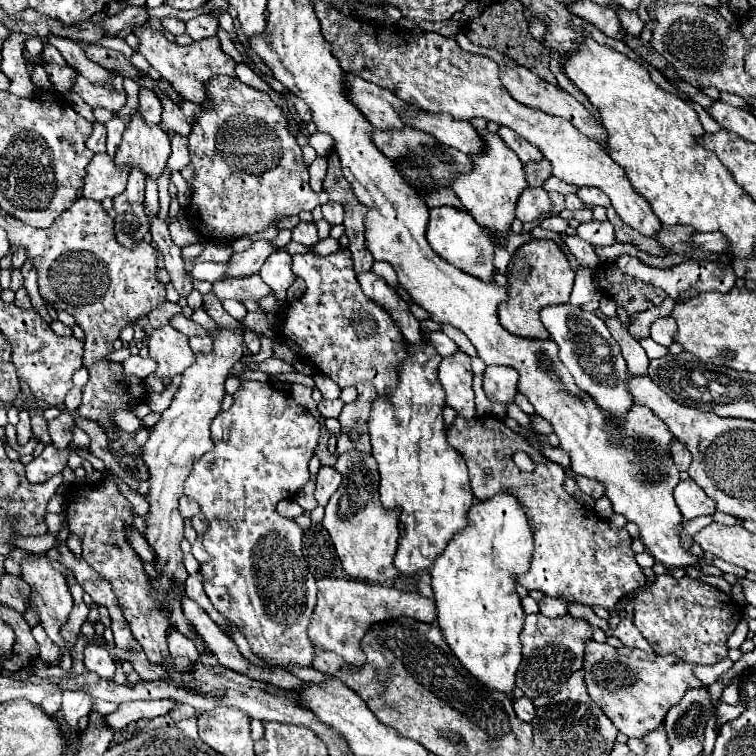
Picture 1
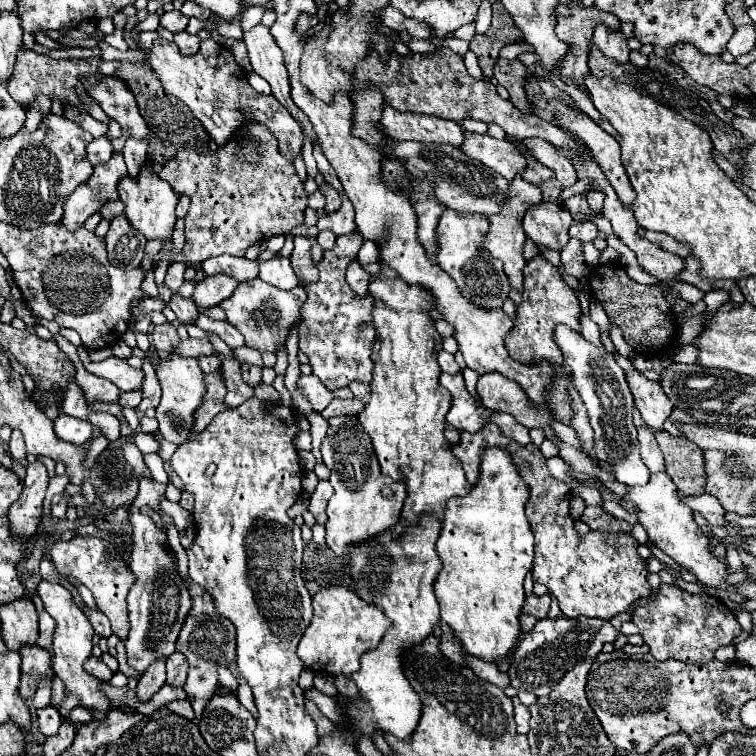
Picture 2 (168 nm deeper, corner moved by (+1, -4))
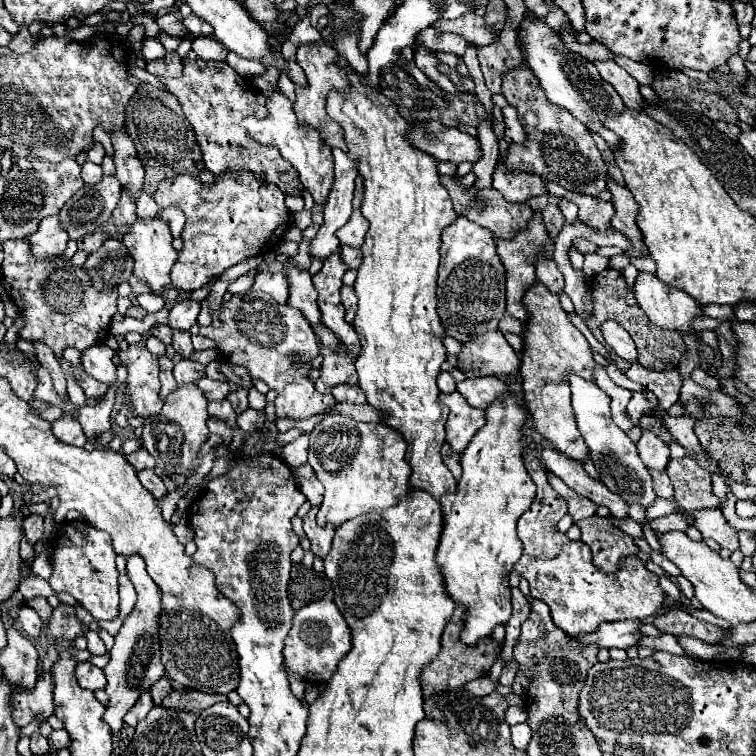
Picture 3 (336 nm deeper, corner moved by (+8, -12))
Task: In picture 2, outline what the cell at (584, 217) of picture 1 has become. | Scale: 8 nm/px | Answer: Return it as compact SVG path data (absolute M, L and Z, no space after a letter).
M574 222L570 228L570 236L582 242L592 242L598 236L598 228L594 222Z

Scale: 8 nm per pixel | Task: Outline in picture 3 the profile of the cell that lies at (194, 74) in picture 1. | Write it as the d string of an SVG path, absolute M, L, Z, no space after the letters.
M191 50L185 58L185 72L179 78L159 76L165 90L177 96L185 118L191 122L203 152L205 166L215 176L225 172L225 168L249 168L251 172L257 172L277 184L285 194L301 194L303 184L299 182L297 170L287 160L283 160L277 148L257 144L241 128L241 120L245 116L265 118L265 94L255 92L249 82L241 78L229 64L221 62L221 70L213 64L215 62L205 62Z

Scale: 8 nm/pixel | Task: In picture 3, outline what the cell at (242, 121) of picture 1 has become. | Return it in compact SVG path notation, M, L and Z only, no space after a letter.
M225 170L213 184L203 184L189 174L181 174L175 182L159 182L153 198L159 208L177 206L187 216L181 234L183 250L171 268L171 284L183 292L201 288L233 264L275 250L291 224L283 190L249 170Z

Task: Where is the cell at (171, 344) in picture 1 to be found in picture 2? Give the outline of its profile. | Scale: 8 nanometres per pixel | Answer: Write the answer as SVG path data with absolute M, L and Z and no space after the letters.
M172 354L170 360L158 360L156 376L162 386L162 400L156 408L156 420L158 420L158 432L164 440L180 446L188 440L188 432L192 432L192 412L202 404L204 398L204 372L200 370L198 362L194 358L184 358L178 354Z

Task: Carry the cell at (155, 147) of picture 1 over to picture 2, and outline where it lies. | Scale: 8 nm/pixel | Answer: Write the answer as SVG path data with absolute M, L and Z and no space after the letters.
M142 166L140 174L134 178L124 178L118 186L120 200L126 204L126 218L128 222L146 238L146 240L160 240L168 242L172 238L172 230L176 224L176 204L178 194L174 194L172 186L158 178L158 174L150 172L146 166Z

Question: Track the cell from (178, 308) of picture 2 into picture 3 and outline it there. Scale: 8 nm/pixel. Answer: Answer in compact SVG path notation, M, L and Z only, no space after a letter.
M173 330L173 348L175 348L183 358L189 358L189 354L193 352L193 346L191 346L191 332Z

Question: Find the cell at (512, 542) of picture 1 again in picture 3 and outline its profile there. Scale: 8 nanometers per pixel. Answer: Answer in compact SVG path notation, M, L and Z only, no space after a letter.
M503 396L495 400L487 410L487 424L473 436L465 452L461 454L463 476L457 482L459 490L453 496L443 496L441 510L443 510L443 532L441 542L437 548L435 562L443 576L445 590L449 598L457 604L465 606L465 620L461 642L467 646L475 646L483 638L489 638L499 624L507 624L511 616L511 586L509 586L509 572L513 570L515 562L523 554L523 544L517 538L517 520L535 496L535 484L529 478L523 458L521 458L521 426L525 424L525 410L517 406L513 396Z

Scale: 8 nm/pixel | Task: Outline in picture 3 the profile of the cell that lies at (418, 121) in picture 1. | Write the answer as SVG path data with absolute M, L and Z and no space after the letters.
M503 162L495 166L493 188L497 188L509 202L525 202L531 196L547 192L539 176L517 172L517 170L507 170Z

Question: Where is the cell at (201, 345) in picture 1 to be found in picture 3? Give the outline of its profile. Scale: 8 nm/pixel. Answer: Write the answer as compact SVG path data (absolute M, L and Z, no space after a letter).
M201 378L197 380L197 386L203 390L203 394L209 400L221 400L229 394L229 382L227 380L213 380L213 378Z

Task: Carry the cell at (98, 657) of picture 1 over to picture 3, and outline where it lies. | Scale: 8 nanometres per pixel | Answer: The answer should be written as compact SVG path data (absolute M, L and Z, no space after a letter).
M81 662L77 664L77 672L75 672L75 678L79 682L81 688L87 688L87 690L99 690L99 688L105 688L105 674L101 668L95 668L93 664L89 662Z

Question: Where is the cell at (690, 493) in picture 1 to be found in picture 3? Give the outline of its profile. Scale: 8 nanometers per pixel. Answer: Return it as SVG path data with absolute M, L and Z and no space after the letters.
M705 508L697 512L687 512L693 518L693 526L703 534L703 538L713 538L721 548L737 550L737 532L727 524L719 508Z

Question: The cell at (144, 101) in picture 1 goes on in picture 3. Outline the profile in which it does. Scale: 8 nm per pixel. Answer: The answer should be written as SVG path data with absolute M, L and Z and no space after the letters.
M127 190L121 192L121 200L117 204L117 208L113 210L113 218L117 222L117 228L119 228L119 236L125 234L125 228L129 228L129 224L133 220L137 220L137 214L135 214L135 200L129 198Z

